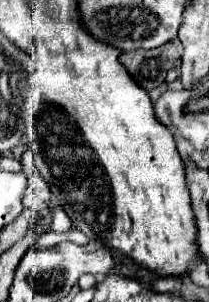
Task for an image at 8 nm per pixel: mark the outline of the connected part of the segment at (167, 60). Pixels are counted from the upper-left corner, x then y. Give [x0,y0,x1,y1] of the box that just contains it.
[119,39,183,91]

